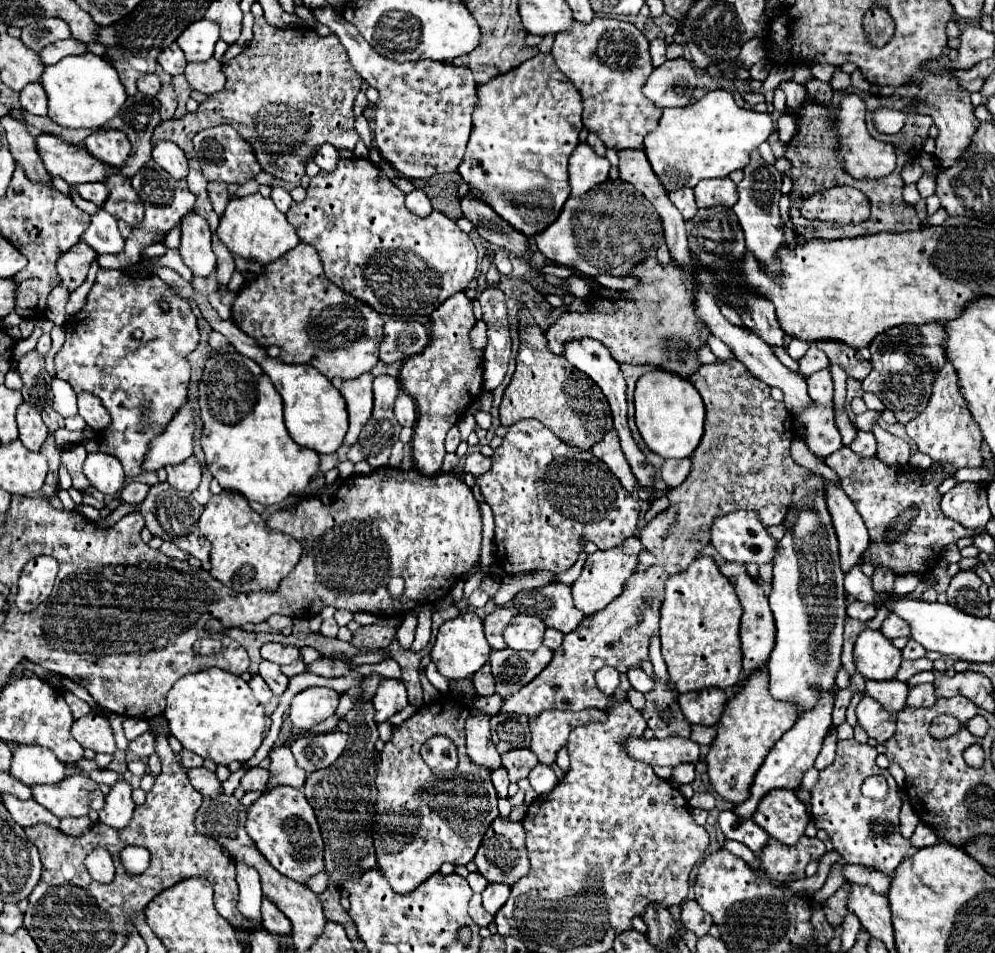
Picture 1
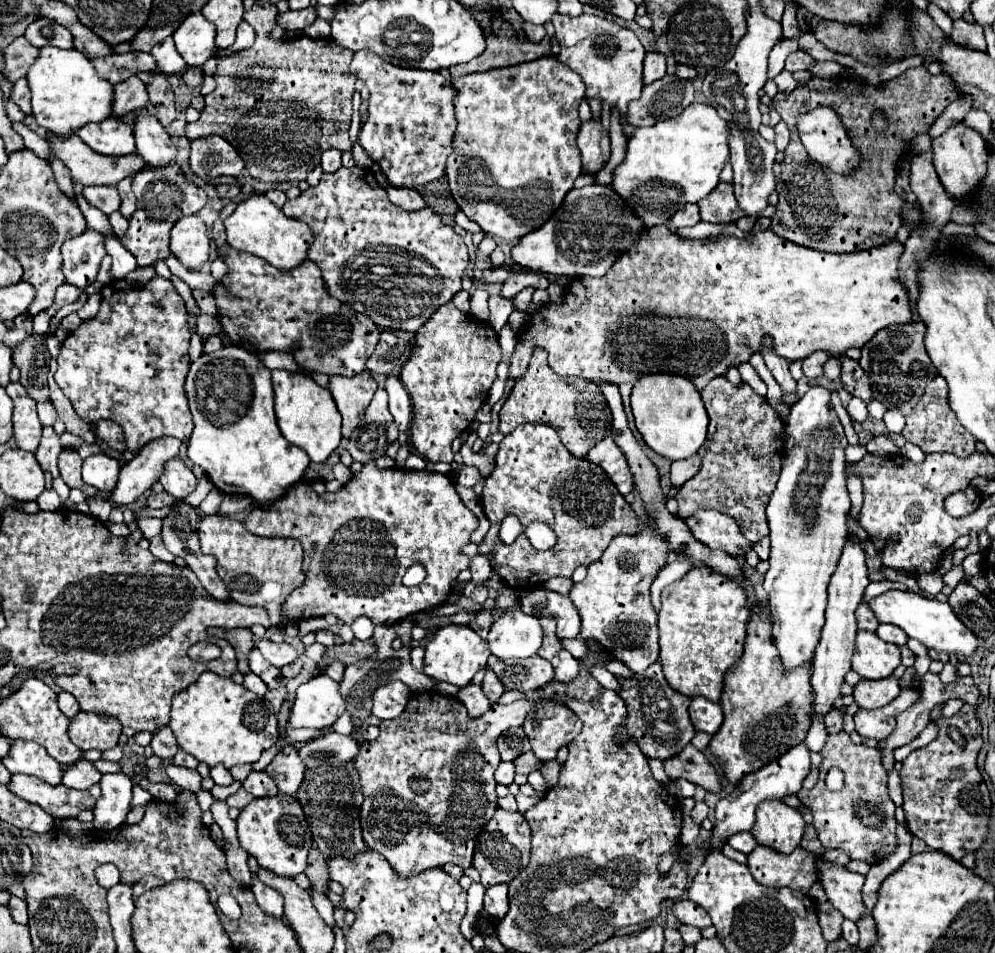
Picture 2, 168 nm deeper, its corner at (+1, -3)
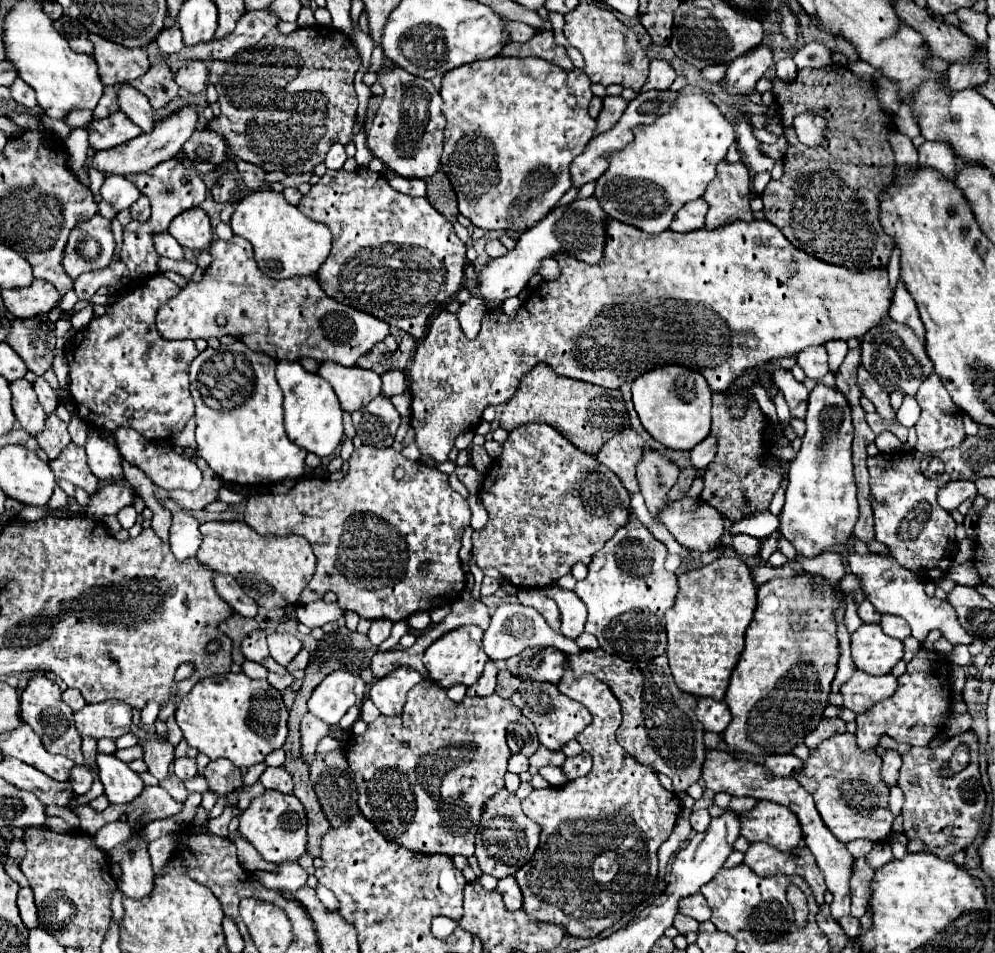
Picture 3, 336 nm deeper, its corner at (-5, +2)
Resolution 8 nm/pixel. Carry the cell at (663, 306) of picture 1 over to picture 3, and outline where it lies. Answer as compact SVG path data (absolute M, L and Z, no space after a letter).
M608 221L606 225L606 243L604 243L604 251L602 251L602 259L598 265L588 265L578 261L576 257L570 257L566 253L556 253L554 257L560 265L560 277L558 279L550 279L540 283L538 287L532 289L532 293L528 295L528 299L522 303L522 307L516 311L514 319L508 319L508 315L498 307L498 309L488 309L486 315L482 317L482 329L478 333L478 337L474 341L466 339L466 335L460 329L458 317L454 313L448 311L440 311L430 327L426 337L422 339L422 343L418 345L416 353L414 353L414 361L410 365L408 377L410 377L410 395L412 395L412 419L410 425L416 431L416 443L420 447L420 453L424 457L432 457L436 463L444 463L448 459L448 453L454 447L454 439L466 431L466 429L476 429L482 421L482 413L486 407L498 407L500 403L506 403L508 399L512 399L512 395L516 393L520 379L524 373L528 373L532 367L536 367L538 363L546 363L554 369L556 375L568 377L568 379L578 379L578 381L586 381L592 385L600 385L606 389L618 389L622 385L622 377L624 383L632 383L636 377L640 377L642 373L648 373L656 367L662 365L684 365L688 369L694 369L698 373L702 373L706 377L706 381L710 383L712 391L726 391L730 381L734 381L734 377L738 377L738 373L742 373L742 369L750 367L750 365L760 365L762 361L772 361L774 357L788 357L794 353L800 353L806 347L812 345L824 345L826 341L832 339L850 339L850 337L862 337L864 333L868 333L872 327L876 327L880 323L880 319L884 315L888 315L890 303L892 303L892 291L888 285L888 273L886 269L866 269L866 271L850 271L846 267L836 267L824 261L814 259L812 255L796 249L782 233L776 225L768 223L768 221L738 221L734 225L724 225L722 229L698 229L698 231L690 231L690 233L676 233L676 231L662 231L658 235L648 235L640 229L634 229L632 225L622 225L620 221Z

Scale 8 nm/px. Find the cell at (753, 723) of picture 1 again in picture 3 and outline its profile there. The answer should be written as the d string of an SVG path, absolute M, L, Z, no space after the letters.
M802 573L790 579L772 579L758 587L758 607L752 623L746 629L746 649L730 677L726 691L726 705L730 707L732 721L722 733L724 741L746 755L768 757L790 753L808 733L822 721L822 713L828 705L830 683L836 675L836 663L840 657L834 611L840 607L842 589L840 583L830 587L820 575Z

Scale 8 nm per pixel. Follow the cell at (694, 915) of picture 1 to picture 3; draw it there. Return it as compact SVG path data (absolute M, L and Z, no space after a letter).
M696 893L694 897L682 899L678 911L682 915L688 915L688 917L696 919L696 921L708 921L710 919L710 909L708 909L708 903L706 903L702 893Z

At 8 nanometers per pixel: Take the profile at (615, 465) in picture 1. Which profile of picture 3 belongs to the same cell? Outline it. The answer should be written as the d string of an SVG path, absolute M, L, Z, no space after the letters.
M628 427L618 435L614 435L612 439L608 439L598 451L596 459L608 469L612 469L630 493L638 493L640 487L634 469L640 461L642 447L644 447L644 439L632 427Z

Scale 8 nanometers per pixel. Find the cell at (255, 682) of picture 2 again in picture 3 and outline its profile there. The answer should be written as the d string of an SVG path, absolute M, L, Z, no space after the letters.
M244 661L242 673L246 673L248 677L254 677L254 679L266 679L266 675L268 675L266 667L260 663L254 663L254 661Z

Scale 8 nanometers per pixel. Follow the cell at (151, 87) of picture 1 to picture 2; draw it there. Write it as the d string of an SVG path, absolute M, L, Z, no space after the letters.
M130 76L128 80L116 84L116 108L114 116L132 112L136 108L146 108L148 92L146 84L138 76Z

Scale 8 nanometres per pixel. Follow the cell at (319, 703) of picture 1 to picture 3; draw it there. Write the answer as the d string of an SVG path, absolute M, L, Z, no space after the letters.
M332 671L312 693L308 701L310 713L322 717L330 725L338 725L346 711L356 705L356 677L350 671Z

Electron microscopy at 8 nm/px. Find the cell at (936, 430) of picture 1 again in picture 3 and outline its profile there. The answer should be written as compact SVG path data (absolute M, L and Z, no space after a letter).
M932 373L918 389L916 399L922 407L922 415L916 423L916 433L918 433L918 441L916 441L916 451L922 453L938 453L944 451L948 447L954 447L962 441L962 437L966 437L964 433L964 425L962 425L962 411L954 405L954 401L950 399L946 387L942 385L940 377L936 377L936 373Z

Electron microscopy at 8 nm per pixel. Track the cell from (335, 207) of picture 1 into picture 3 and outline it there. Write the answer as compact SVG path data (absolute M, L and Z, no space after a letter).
M358 167L350 173L344 169L328 169L302 197L298 209L312 221L320 221L332 231L332 253L316 275L322 291L328 297L374 315L406 331L416 341L422 341L434 311L458 293L464 279L466 245L454 233L452 223L442 217L426 197L402 195L390 189L380 173L374 173L366 167Z

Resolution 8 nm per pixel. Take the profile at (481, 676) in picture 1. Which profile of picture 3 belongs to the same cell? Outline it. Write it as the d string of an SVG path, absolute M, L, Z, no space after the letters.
M500 671L498 675L498 687L496 687L496 693L504 699L510 699L514 695L514 691L520 687L520 679L508 671Z

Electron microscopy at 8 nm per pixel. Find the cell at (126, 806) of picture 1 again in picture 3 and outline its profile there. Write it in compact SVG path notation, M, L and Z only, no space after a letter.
M98 753L96 761L100 767L100 781L104 785L104 793L112 805L128 803L142 793L144 783L140 779L140 775L134 773L116 755Z

